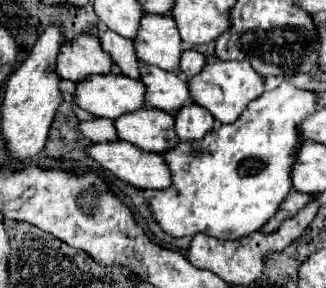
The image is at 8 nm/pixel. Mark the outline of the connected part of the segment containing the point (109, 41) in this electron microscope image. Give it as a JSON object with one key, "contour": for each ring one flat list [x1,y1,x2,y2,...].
{"contour":[[96,26,94,32,100,38,100,44,104,48,106,54,110,54,112,62,120,68,120,72,128,78,140,78,140,70,138,70,138,60,132,48,132,40,108,30,108,28,100,28]]}

